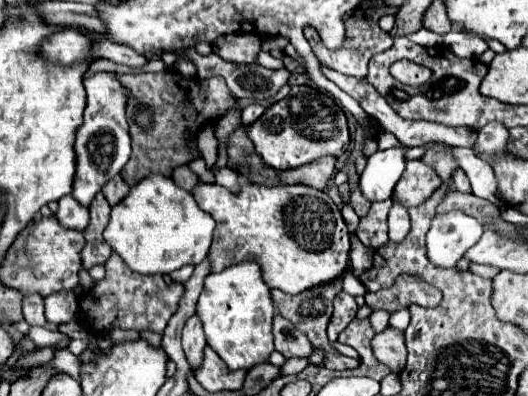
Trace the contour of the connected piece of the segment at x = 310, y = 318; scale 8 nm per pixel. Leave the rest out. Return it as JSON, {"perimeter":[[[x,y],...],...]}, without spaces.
{"perimeter":[[[338,279],[338,281],[334,281],[334,283],[324,283],[322,287],[312,287],[312,289],[308,289],[308,291],[302,291],[302,293],[298,293],[298,295],[286,295],[284,291],[280,291],[280,289],[272,289],[272,299],[274,299],[274,303],[276,303],[276,307],[278,307],[278,313],[282,315],[282,317],[286,317],[288,321],[292,321],[292,325],[298,329],[298,331],[302,331],[302,333],[306,333],[306,337],[310,339],[310,343],[314,345],[314,347],[322,347],[322,349],[326,349],[328,351],[328,355],[326,355],[326,359],[324,359],[324,367],[328,367],[328,369],[338,369],[338,371],[342,371],[342,369],[354,369],[358,363],[348,363],[348,357],[340,357],[342,359],[342,363],[334,363],[334,349],[330,349],[330,341],[328,341],[328,337],[326,337],[326,325],[328,325],[328,319],[330,319],[330,315],[332,315],[332,301],[334,301],[334,297],[338,295],[342,291],[342,279]]]}

